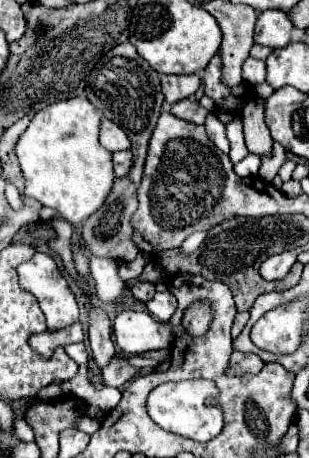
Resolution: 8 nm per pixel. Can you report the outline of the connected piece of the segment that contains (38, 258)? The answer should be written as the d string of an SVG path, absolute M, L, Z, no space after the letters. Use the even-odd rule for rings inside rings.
M35 253L29 261L25 261L17 267L17 273L19 273L19 285L23 287L23 291L29 291L37 297L37 301L45 313L49 331L57 331L57 329L69 327L71 323L79 321L79 307L77 307L75 295L69 289L61 271L57 269L57 263L53 261L53 257L49 257L47 253Z

